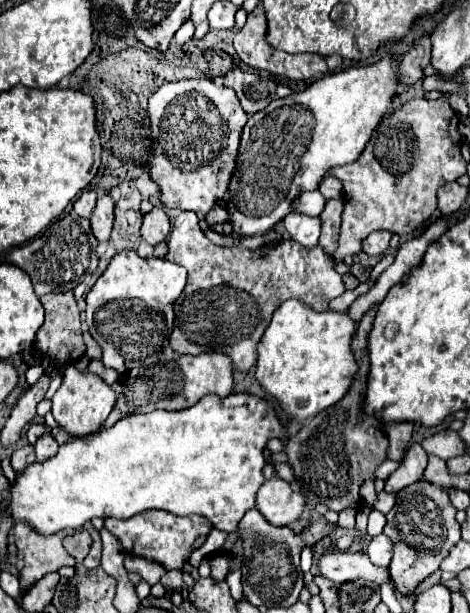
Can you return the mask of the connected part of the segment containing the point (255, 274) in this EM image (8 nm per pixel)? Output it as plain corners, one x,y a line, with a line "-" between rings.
185,211
185,213
181,213
181,215
175,219
175,225
173,225
173,229
171,229
171,235
169,235
169,241
167,241
167,243
169,243
169,251
167,251
165,259
167,259
167,261
173,261
173,263
177,263
177,265
183,265
183,267
187,269
187,273
189,273
187,285
185,285
183,293
179,295
179,299
175,301
175,327
173,327
173,333
171,333
171,349
173,349
175,353
179,353
179,355
199,355
199,353
219,351
219,353
227,355
227,357
233,361
233,367
235,367
237,371
241,371
241,373
249,373
249,369
255,365
255,361
257,361
255,345
257,345
257,341
261,339
263,331
269,327
269,321
271,321
273,311
275,311
283,301
287,301
287,299
299,299
299,301
303,301
307,307
311,307
313,311
327,311
329,301
335,299
335,297
339,297
339,295
345,291
345,285
343,285
343,281
341,281
341,275
335,271
335,261
333,261
333,257
331,257
329,253
325,253
323,247
308,249
293,241
293,239
273,243
271,247
269,247
269,245
263,245
263,247
259,247
259,249
255,249
255,251
245,249
245,247
239,247
239,245
235,245
235,247
219,247
219,245
211,243
211,241
205,237
203,229
199,227
199,217
197,217
193,211

